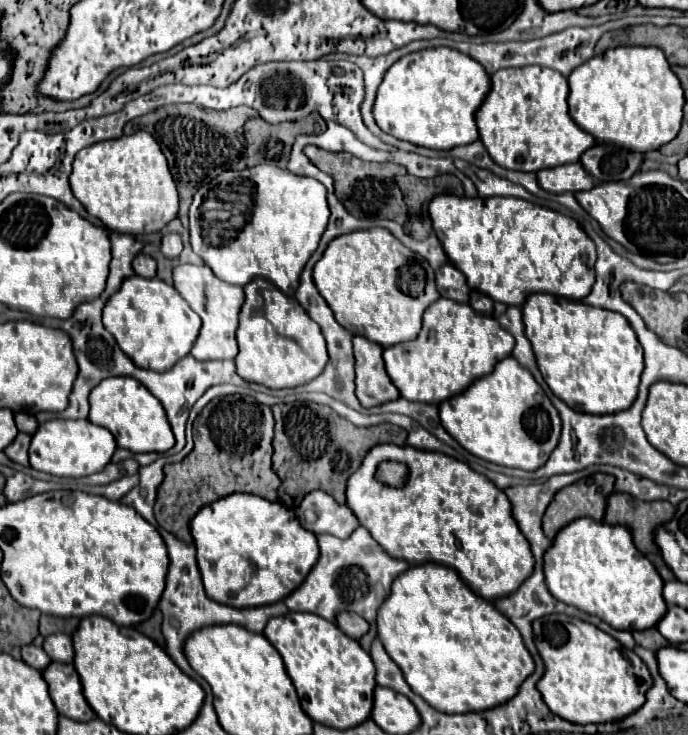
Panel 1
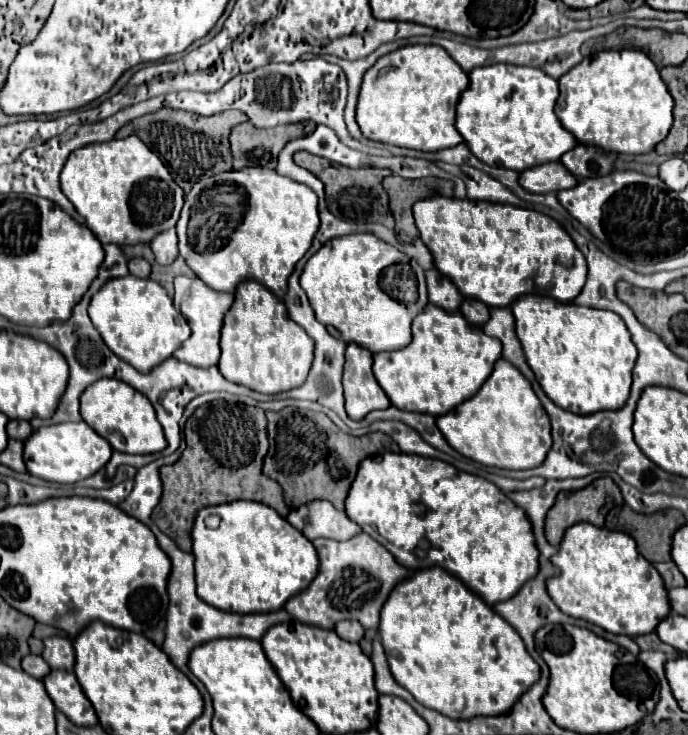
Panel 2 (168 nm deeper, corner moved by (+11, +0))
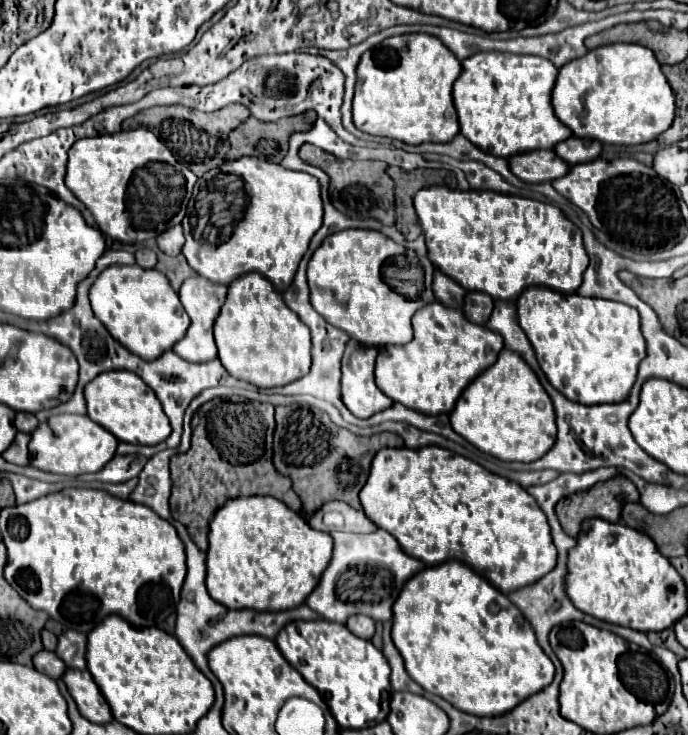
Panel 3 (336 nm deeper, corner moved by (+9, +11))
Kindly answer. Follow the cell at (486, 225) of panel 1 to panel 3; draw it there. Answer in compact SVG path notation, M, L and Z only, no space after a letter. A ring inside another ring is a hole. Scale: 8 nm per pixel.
M426 187L414 195L416 215L426 239L428 259L438 271L452 277L466 291L482 291L494 299L516 301L532 285L550 287L560 293L576 293L588 267L588 255L582 243L582 231L550 203L536 199L504 195L496 191L460 191L448 187Z

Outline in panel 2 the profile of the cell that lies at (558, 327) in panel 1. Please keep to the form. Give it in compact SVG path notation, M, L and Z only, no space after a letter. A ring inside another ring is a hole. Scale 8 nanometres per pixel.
M542 294L520 296L512 304L512 314L528 366L552 402L574 414L618 410L624 406L638 352L618 314L562 304Z

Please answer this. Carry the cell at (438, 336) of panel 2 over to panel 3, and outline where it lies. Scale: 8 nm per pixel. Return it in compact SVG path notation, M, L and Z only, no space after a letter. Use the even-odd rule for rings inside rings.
M438 301L422 307L412 317L412 329L414 339L408 345L388 345L378 351L376 385L392 401L424 415L450 413L460 393L474 381L474 377L494 365L504 347L498 333L466 321L462 311L446 309Z

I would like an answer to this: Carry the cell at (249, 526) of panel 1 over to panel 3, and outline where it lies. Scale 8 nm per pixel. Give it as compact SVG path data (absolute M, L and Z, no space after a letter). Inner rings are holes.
M238 497L228 501L210 523L208 593L230 609L286 611L302 605L332 559L330 533L312 529L300 513L274 497Z

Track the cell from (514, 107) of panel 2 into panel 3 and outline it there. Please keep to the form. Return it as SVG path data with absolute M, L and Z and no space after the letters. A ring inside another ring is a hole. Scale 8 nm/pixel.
M480 51L462 61L462 73L454 83L452 97L460 119L460 133L470 139L478 149L486 153L494 153L496 157L512 157L524 151L534 149L554 149L558 141L566 141L570 137L570 129L554 117L554 109L550 105L552 87L556 81L558 69L536 55L514 55L504 51Z

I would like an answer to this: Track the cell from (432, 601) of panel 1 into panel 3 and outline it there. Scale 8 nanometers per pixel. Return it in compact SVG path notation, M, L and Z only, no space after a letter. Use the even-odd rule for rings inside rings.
M446 561L428 567L404 585L394 603L392 639L404 657L406 671L420 687L472 715L498 717L510 713L524 699L550 685L556 673L554 663L538 645L536 633L522 611L462 561Z

